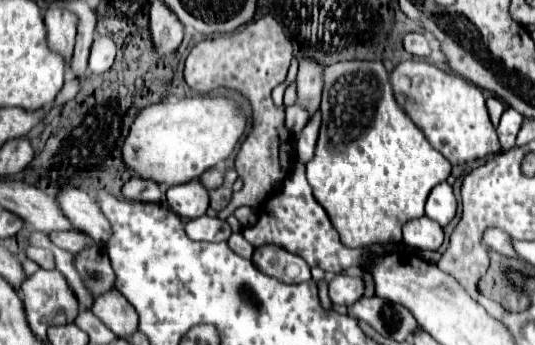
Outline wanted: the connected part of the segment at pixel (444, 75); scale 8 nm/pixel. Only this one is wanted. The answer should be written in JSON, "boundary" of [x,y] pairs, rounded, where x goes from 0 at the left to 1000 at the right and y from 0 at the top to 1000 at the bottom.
{"boundary":[[[761,174],[731,209],[731,243],[746,307],[794,383],[806,423],[843,475],[869,475],[936,435],[929,377],[910,330],[907,278],[884,238],[794,174]]]}

